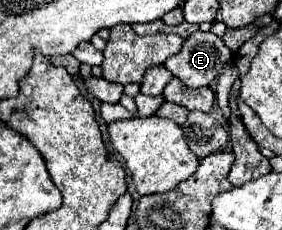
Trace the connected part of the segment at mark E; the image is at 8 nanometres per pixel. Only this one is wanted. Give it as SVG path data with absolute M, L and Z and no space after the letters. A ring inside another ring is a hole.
M193 32L179 54L167 58L167 70L177 76L189 88L209 86L221 74L223 64L233 58L233 52L225 46L223 38L213 32Z

